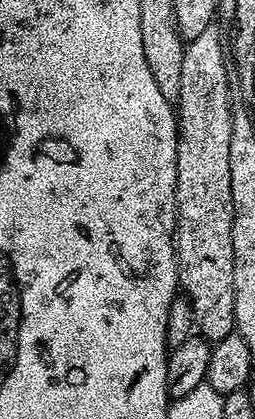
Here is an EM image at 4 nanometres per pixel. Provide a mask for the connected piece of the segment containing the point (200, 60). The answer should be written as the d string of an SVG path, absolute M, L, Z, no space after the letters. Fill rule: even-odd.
M218 28L201 31L197 39L183 46L181 61L181 91L177 102L177 187L175 188L175 262L179 272L179 289L189 299L195 316L195 328L214 343L235 332L233 311L233 187L229 187L229 135L231 122L232 74L229 72L229 53L225 41L219 38Z

